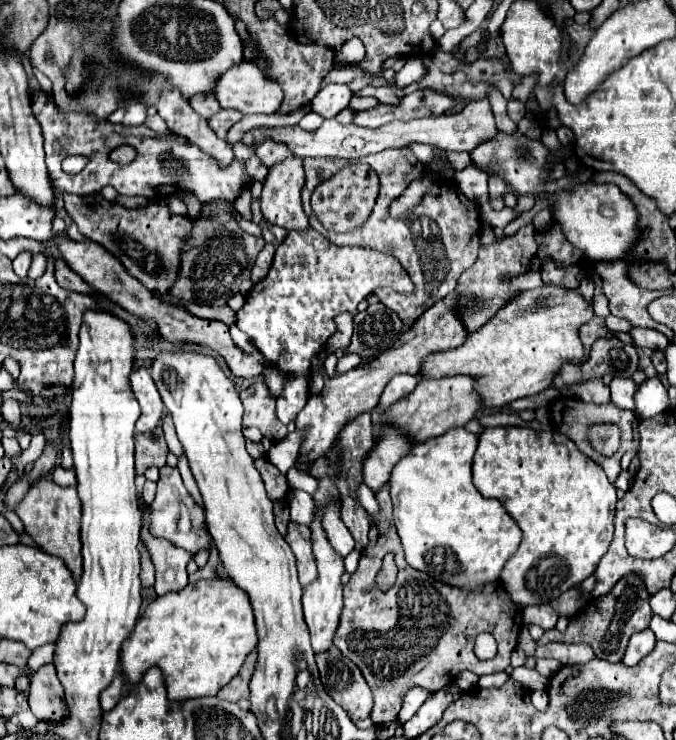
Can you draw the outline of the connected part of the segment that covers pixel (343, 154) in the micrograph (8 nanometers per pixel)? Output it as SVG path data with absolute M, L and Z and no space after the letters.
M474 100L468 102L464 106L462 112L456 114L442 114L442 116L430 116L430 118L418 118L418 120L410 120L410 122L390 122L384 124L380 128L360 128L356 124L348 124L342 126L338 124L334 118L324 120L324 124L316 130L316 132L304 132L300 126L282 126L282 128L256 128L250 130L242 142L252 146L256 140L270 136L276 142L286 142L292 152L300 158L304 156L330 156L330 158L362 158L368 154L376 154L382 152L386 148L404 148L412 142L424 142L430 146L436 146L440 150L466 150L472 152L482 140L488 140L490 136L494 136L496 132L496 120L494 120L494 112L490 110L490 102L484 100Z

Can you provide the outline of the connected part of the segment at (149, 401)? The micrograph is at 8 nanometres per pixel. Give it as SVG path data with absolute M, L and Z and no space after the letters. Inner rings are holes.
M138 368L136 372L132 372L130 384L132 384L132 392L134 392L136 400L142 406L142 416L136 422L136 432L138 434L148 432L148 430L156 428L164 416L162 398L160 398L156 384L146 368Z

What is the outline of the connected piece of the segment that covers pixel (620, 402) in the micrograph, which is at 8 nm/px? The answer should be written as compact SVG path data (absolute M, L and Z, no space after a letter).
M614 378L610 382L610 402L622 410L634 411L635 404L634 392L638 390L638 384L630 378L630 380L622 380L622 378Z

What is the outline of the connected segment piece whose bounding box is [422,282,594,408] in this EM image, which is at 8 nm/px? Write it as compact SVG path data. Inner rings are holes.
M544 282L534 290L524 290L518 294L518 298L506 304L486 326L470 334L462 346L442 354L430 354L430 358L426 358L422 366L422 374L430 378L470 374L476 378L476 390L482 398L486 398L486 408L504 408L516 398L532 396L550 388L552 380L560 374L560 368L564 364L570 364L572 360L582 360L586 356L582 340L578 338L578 330L584 322L592 320L592 304L594 300L586 300L578 290L564 288L562 284Z

